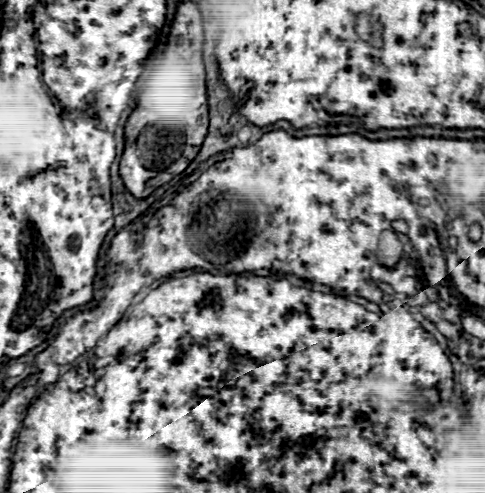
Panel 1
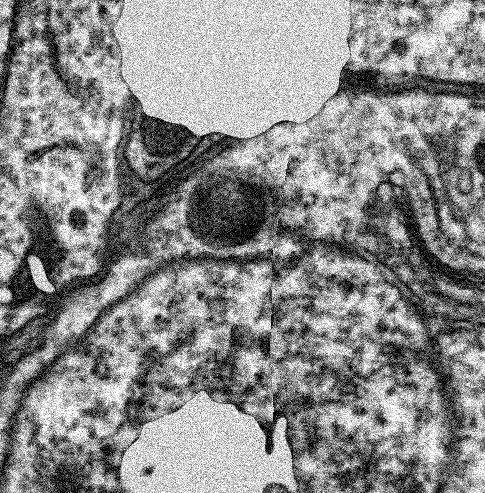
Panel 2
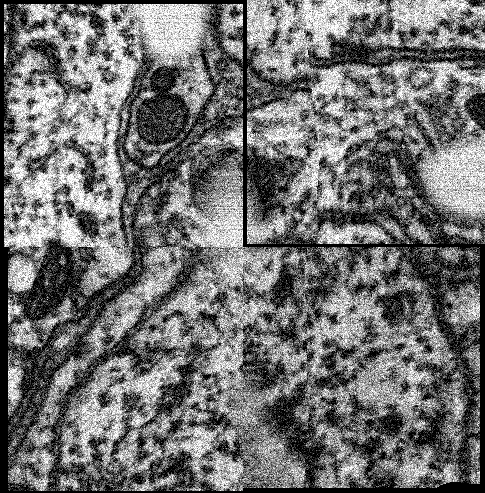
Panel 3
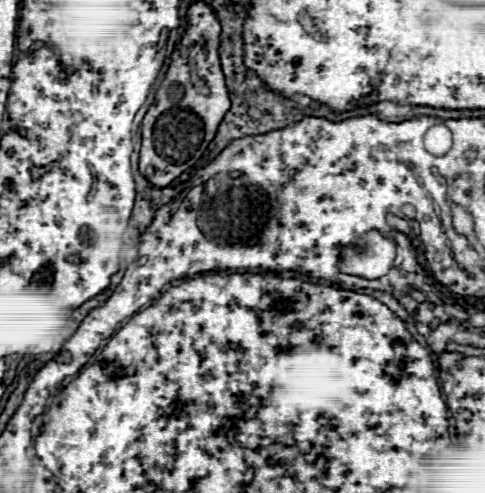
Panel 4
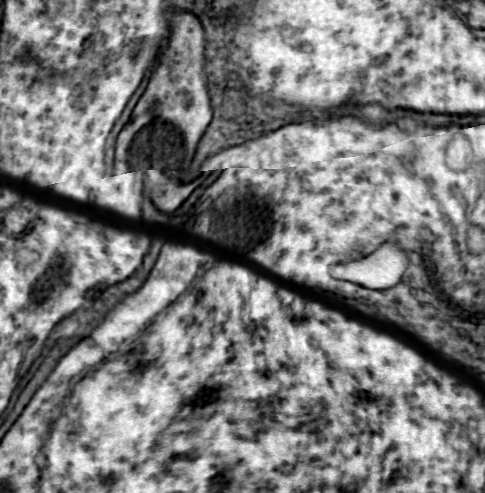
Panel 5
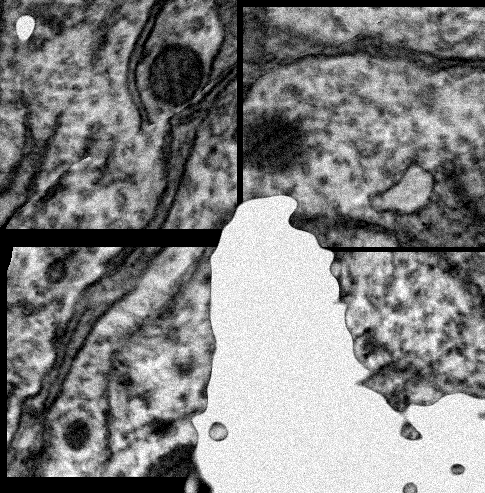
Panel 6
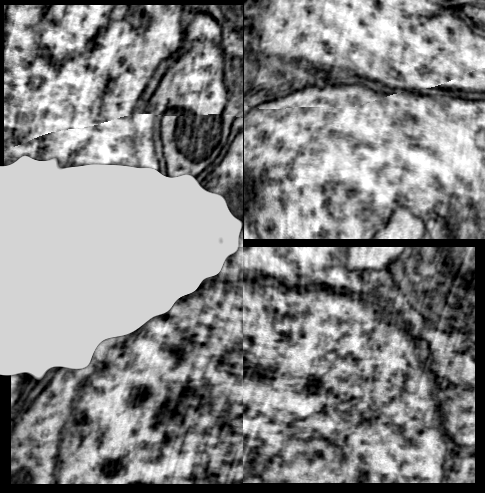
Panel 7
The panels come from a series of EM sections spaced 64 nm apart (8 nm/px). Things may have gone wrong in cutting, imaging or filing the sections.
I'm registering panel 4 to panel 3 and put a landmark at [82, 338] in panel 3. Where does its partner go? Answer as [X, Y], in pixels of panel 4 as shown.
[60, 345]

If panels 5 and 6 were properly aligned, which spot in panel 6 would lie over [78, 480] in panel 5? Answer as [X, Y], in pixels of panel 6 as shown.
[136, 425]

